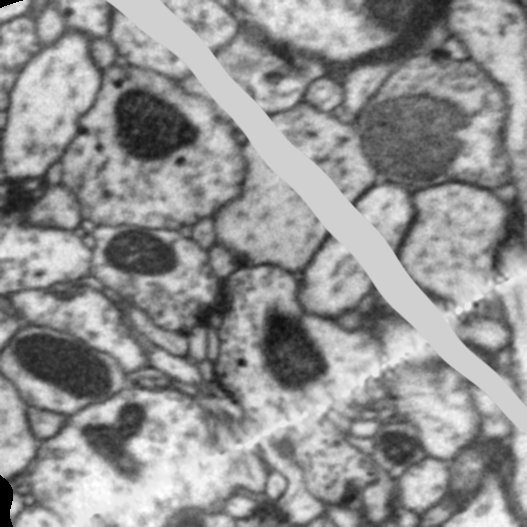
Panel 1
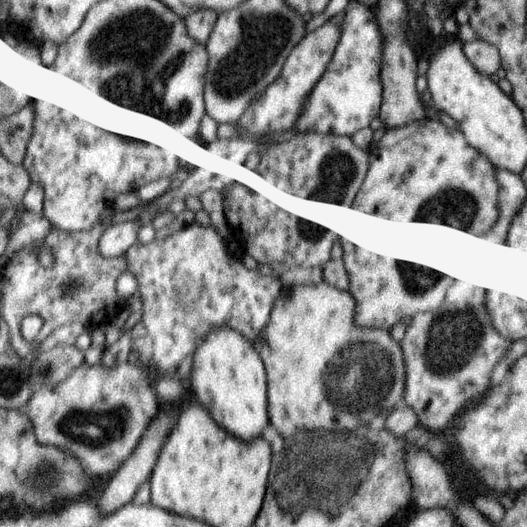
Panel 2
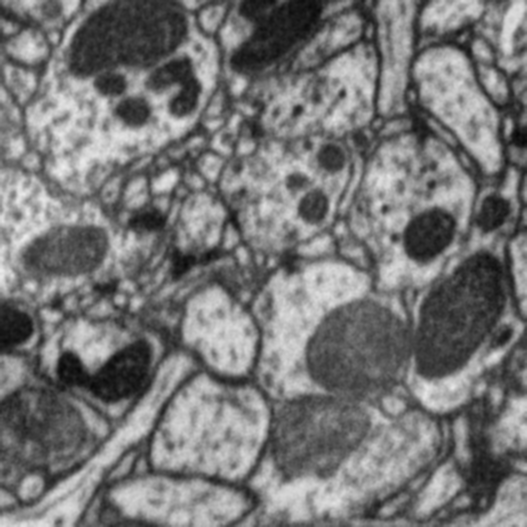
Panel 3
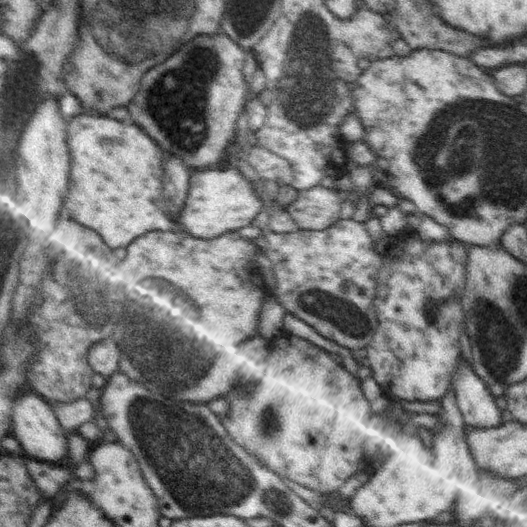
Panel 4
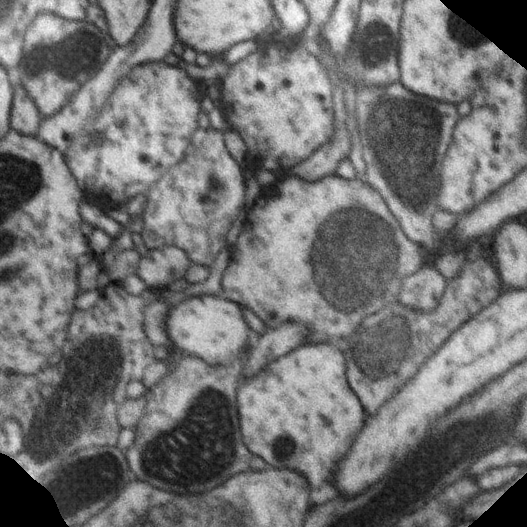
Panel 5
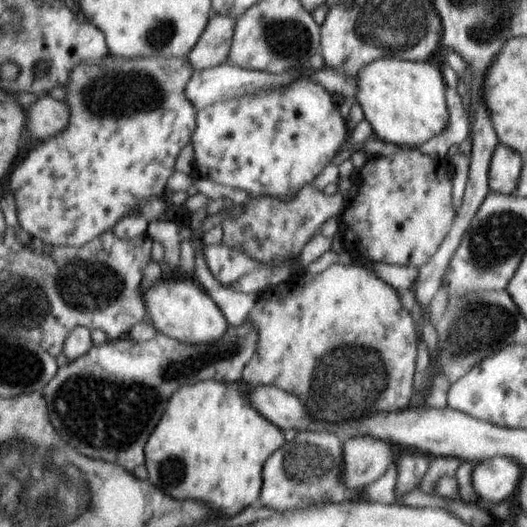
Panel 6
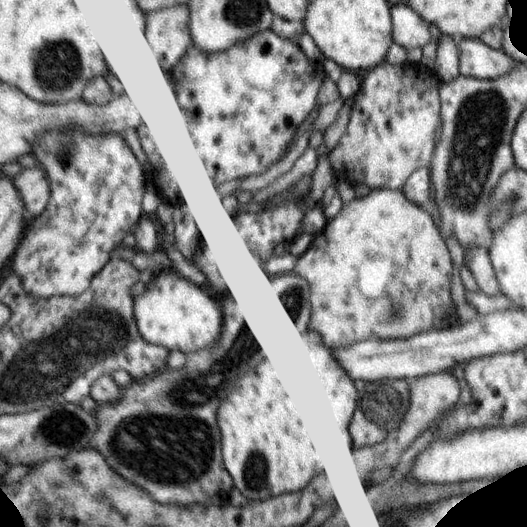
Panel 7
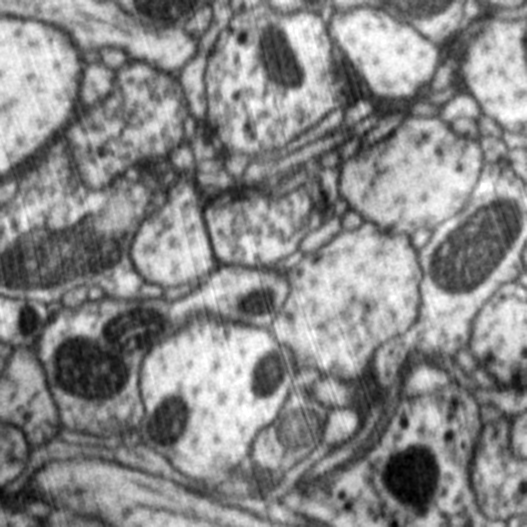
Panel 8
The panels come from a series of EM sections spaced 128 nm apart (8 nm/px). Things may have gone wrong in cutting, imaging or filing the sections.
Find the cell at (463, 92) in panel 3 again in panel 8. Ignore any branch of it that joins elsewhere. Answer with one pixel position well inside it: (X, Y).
(392, 56)

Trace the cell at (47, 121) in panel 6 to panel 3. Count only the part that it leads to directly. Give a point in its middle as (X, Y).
(31, 47)

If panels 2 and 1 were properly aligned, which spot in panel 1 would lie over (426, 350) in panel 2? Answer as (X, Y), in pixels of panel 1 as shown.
(262, 87)

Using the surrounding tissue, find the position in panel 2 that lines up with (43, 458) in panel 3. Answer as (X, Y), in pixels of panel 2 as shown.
(50, 510)

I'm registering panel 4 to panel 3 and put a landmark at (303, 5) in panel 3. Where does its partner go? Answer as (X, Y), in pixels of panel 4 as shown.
(505, 350)

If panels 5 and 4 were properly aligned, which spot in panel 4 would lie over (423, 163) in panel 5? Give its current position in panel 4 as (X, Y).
(168, 461)

